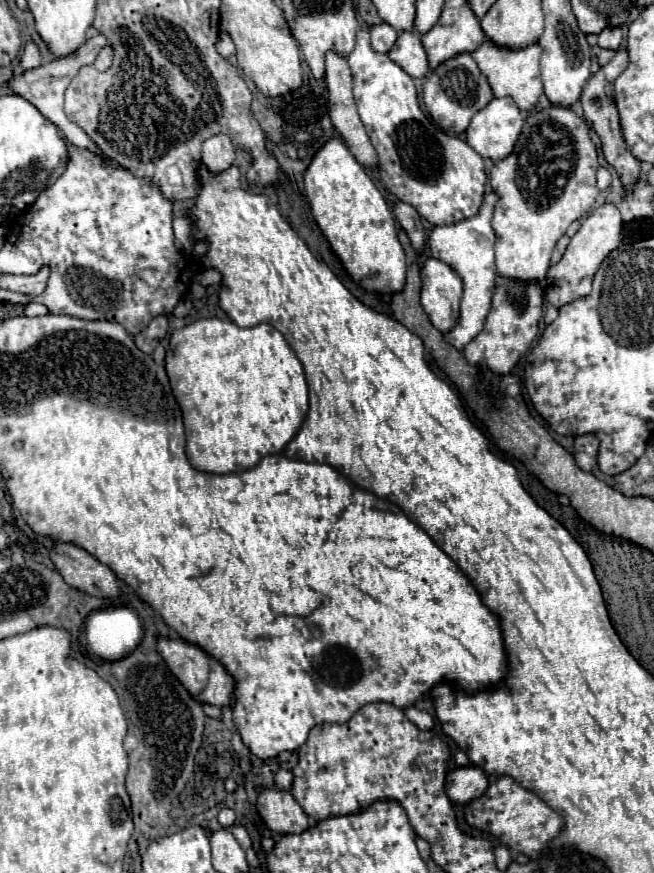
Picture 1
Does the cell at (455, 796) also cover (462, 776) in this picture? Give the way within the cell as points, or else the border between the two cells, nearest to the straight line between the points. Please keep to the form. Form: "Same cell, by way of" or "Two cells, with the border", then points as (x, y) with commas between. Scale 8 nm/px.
Same cell, by way of (461, 786)

